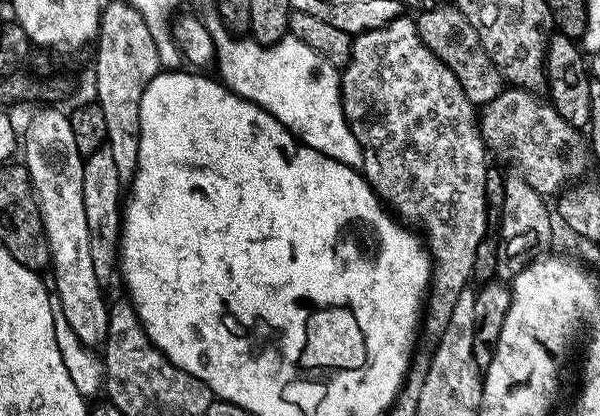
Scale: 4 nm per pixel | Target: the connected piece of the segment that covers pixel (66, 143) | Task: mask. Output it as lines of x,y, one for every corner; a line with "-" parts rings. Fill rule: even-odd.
40,108
36,115
28,122
28,131
22,134
23,165
28,168
28,175
32,181
32,189
36,192
36,199
40,201
40,215
42,224
46,228
46,240
50,244
52,261
50,275
56,281
54,294
62,302
62,313
70,324
78,340
91,348
103,347
108,338
108,308
104,302
102,279
96,274
94,259
90,256
90,228
86,228
86,208
82,205
82,172
84,171
85,155
78,152
78,144
74,140
74,128
70,128
70,120
65,111
60,108

